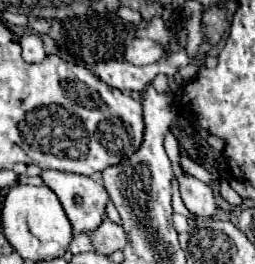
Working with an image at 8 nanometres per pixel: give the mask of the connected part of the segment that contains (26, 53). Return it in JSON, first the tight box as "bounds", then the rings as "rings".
{"bounds":[20,35,46,63],"rings":[[[26,35],[20,39],[20,47],[22,47],[22,59],[26,63],[38,63],[44,61],[46,53],[42,47],[42,41],[38,35]]]}

